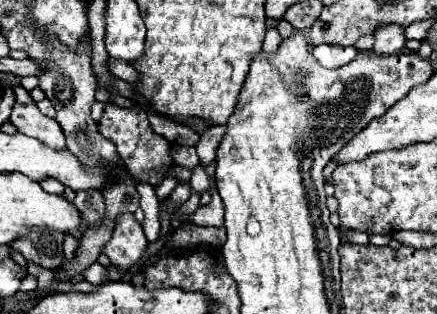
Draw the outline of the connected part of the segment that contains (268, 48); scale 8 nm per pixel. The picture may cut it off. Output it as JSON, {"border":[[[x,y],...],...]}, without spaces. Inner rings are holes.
{"border":[[[268,28],[268,30],[266,30],[266,40],[264,40],[262,50],[264,50],[264,52],[274,52],[280,42],[282,42],[282,36],[276,32],[276,28]]]}

